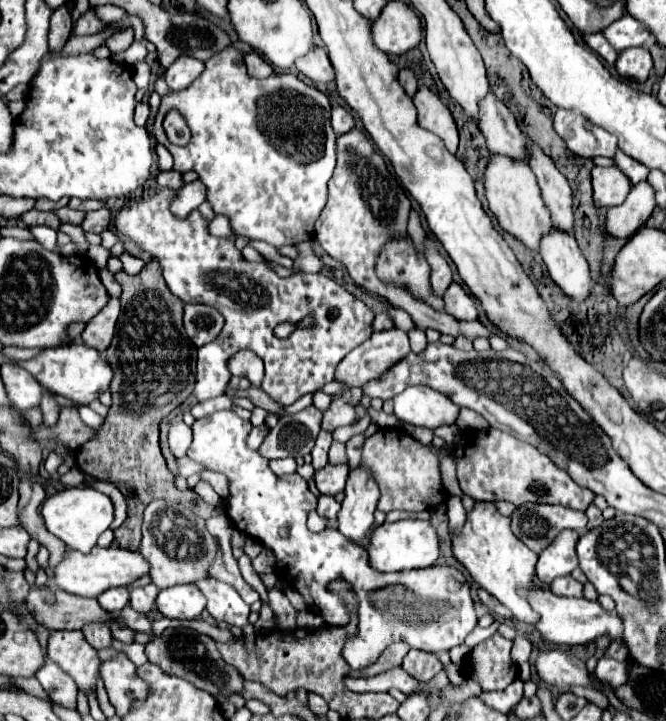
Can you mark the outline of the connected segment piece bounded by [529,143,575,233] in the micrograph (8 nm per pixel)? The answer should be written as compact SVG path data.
M535 143L529 145L529 163L541 187L541 195L545 205L553 215L555 229L573 233L575 213L573 213L573 191L567 179L559 173L551 157L547 157Z

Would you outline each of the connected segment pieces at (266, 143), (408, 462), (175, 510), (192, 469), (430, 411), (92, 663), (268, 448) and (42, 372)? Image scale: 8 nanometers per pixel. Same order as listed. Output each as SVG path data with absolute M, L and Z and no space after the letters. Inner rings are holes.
M229 45L205 61L203 73L187 89L169 91L169 95L161 99L153 135L171 151L175 171L195 171L199 175L207 187L207 201L213 205L215 213L227 215L231 229L237 235L261 239L279 249L283 245L309 241L315 233L315 221L325 207L327 181L331 179L337 161L337 135L331 129L329 117L331 105L325 93L305 85L293 73L273 73L267 79L249 77L243 53ZM171 109L177 109L191 129L191 141L185 147L175 147L165 135L163 119ZM269 135L277 135L277 147L269 141Z
M383 429L365 439L361 467L367 467L381 489L381 499L377 509L389 513L393 509L403 509L411 513L429 511L447 499L443 489L439 463L431 447L421 445L409 433L401 429Z
M157 499L147 505L143 519L143 541L139 553L149 563L149 577L159 589L173 587L179 583L195 583L201 577L209 575L209 565L215 557L215 539L207 533L205 521L181 509L181 505Z
M181 457L181 459L177 459L177 471L179 471L179 475L189 477L189 475L193 475L193 473L203 471L203 467L201 467L199 463L191 461L189 457Z
M427 385L407 387L393 397L393 403L395 415L403 423L421 425L429 429L435 429L439 425L453 425L459 413L459 407L449 397Z
M53 631L49 637L47 655L75 681L83 695L89 697L89 693L97 693L103 661L97 651L87 645L81 631Z
M313 405L295 415L283 415L279 423L269 431L267 439L259 447L259 453L263 453L263 457L267 459L283 459L311 453L319 435L321 417L321 411Z
M71 343L71 345L59 345L43 349L37 357L21 363L43 387L49 391L67 397L69 401L77 405L89 405L91 401L99 399L101 393L105 393L113 381L113 369L107 361L105 353L99 353L97 349L91 349L83 343Z

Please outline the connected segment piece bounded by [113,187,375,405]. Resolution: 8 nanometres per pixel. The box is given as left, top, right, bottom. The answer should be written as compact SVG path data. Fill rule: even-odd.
M157 187L155 195L121 207L113 219L113 227L117 233L129 237L139 249L143 249L145 253L149 253L153 259L159 261L163 279L175 297L179 297L183 303L211 305L225 317L225 327L221 329L219 337L215 341L199 347L197 381L195 381L193 397L197 401L209 401L219 395L225 395L227 383L231 379L227 361L241 349L251 349L265 361L265 391L281 405L291 405L301 395L305 395L309 391L319 391L325 383L333 381L339 361L373 333L371 321L373 321L375 313L363 301L355 299L351 293L347 293L339 283L335 283L327 275L301 273L301 275L291 275L291 277L283 279L283 277L275 275L265 263L243 261L243 255L235 247L233 241L219 241L217 237L211 237L211 233L207 233L207 219L199 213L199 209L195 209L195 213L189 213L185 219L175 217L169 209L171 201L175 199L175 193L177 191L171 187ZM309 313L315 315L317 323L323 325L323 329L295 329L291 333L291 337L287 337L287 339L275 337L273 329L279 323L285 323L285 321L299 323Z

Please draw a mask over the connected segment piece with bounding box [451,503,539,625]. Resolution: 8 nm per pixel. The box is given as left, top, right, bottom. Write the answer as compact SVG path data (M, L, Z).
M477 503L475 509L467 515L461 535L451 533L451 539L453 539L453 555L469 571L473 581L481 589L497 597L499 603L513 613L515 621L535 625L539 615L531 609L529 601L519 595L519 589L531 589L535 585L537 553L531 553L531 549L527 549L527 545L523 545L513 535L509 519L499 515L491 503Z

